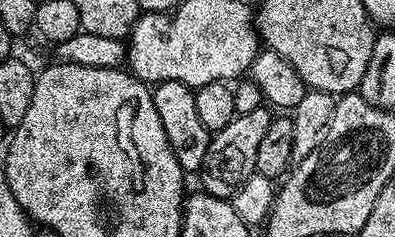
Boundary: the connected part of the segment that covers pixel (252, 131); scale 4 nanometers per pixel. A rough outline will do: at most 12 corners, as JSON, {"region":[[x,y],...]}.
{"region":[[266,105],[212,133],[197,178],[202,193],[230,200],[256,173],[269,132]]}

